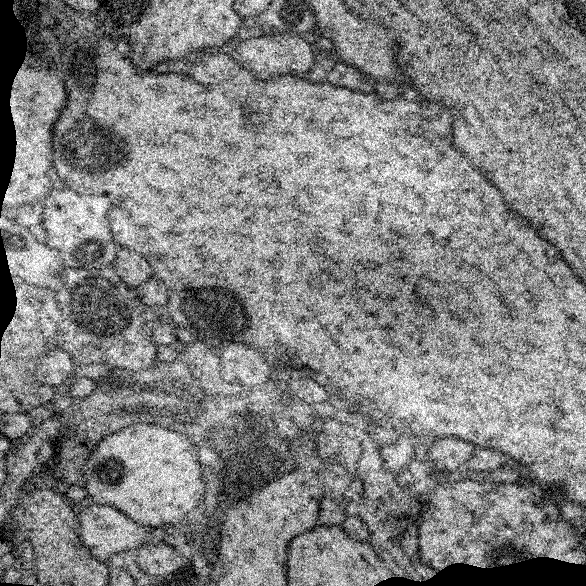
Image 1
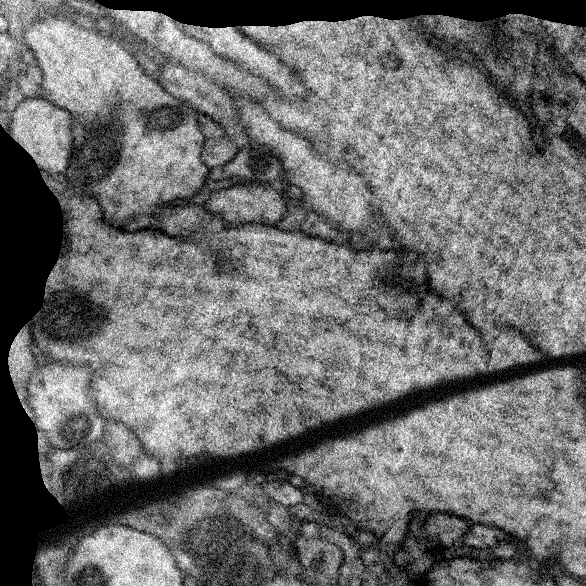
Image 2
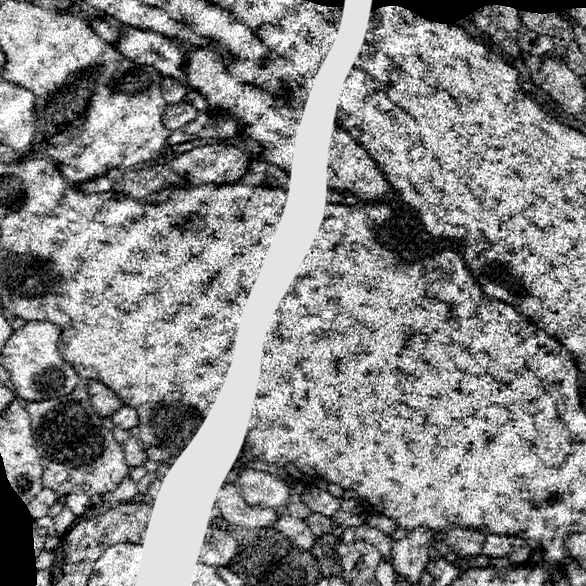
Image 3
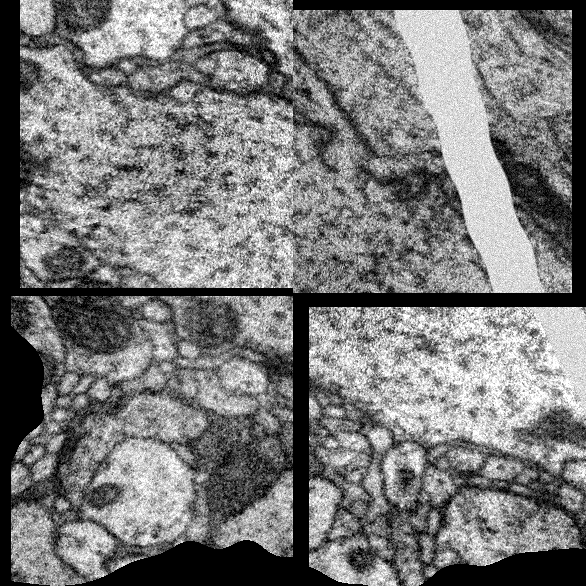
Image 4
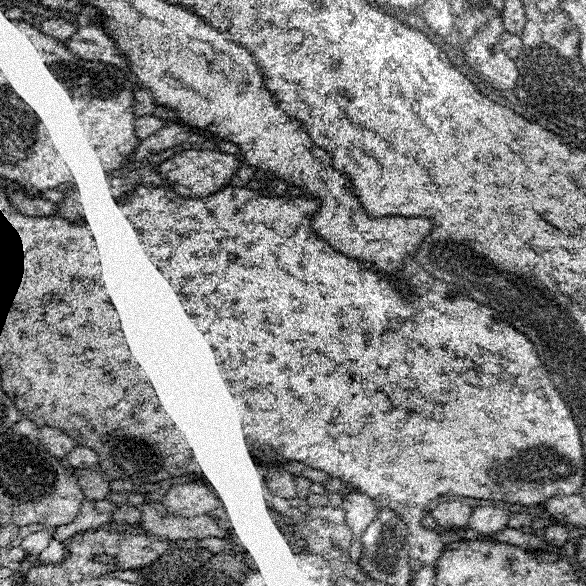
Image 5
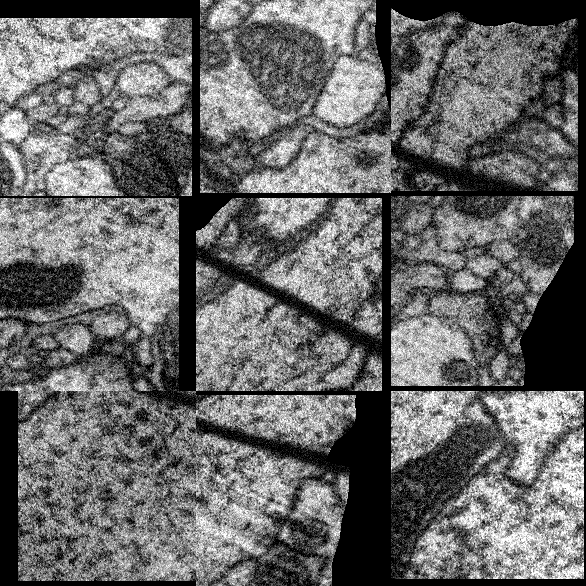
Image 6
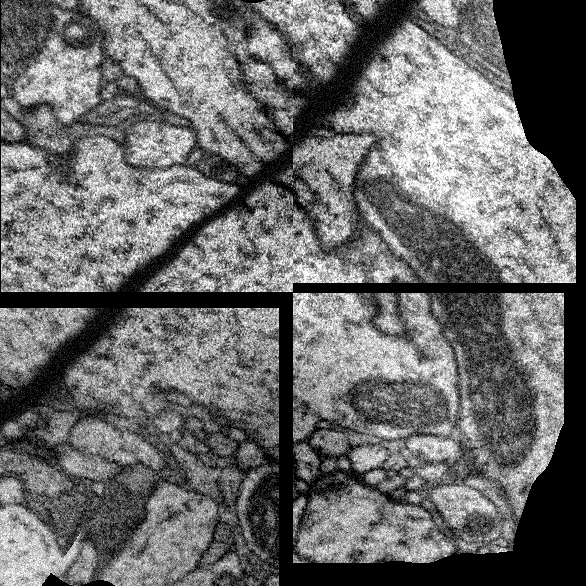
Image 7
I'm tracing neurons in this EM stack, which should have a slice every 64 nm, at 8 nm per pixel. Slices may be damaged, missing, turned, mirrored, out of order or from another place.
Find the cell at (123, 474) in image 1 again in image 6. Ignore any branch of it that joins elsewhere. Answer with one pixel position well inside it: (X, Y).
(421, 366)

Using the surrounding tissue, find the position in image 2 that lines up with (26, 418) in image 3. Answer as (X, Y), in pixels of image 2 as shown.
(48, 466)

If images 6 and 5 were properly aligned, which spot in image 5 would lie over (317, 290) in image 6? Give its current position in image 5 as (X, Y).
(384, 71)

